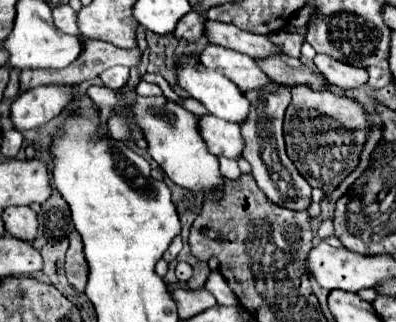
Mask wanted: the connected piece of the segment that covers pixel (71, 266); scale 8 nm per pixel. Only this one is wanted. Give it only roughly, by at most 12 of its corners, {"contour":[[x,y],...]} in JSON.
{"contour":[[70,234],[66,278],[80,294],[88,282],[82,238]]}

